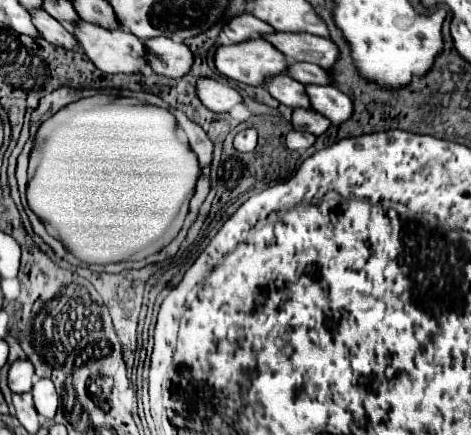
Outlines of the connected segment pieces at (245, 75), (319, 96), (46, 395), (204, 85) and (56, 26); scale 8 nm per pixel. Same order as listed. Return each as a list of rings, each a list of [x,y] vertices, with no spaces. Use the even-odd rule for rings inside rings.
[[[262,38],[218,46],[214,64],[222,76],[248,86],[262,86],[266,78],[282,74],[288,66],[286,56]]]
[[[306,84],[306,94],[310,98],[310,106],[324,114],[332,124],[344,122],[352,114],[352,102],[346,94],[336,90],[334,86],[312,86]]]
[[[40,378],[32,386],[32,396],[34,396],[34,406],[40,416],[44,416],[44,418],[56,416],[60,402],[58,402],[58,394],[56,394],[56,388],[50,378]]]
[[[196,78],[196,94],[200,102],[212,112],[228,112],[232,106],[242,102],[242,96],[222,80]]]
[[[28,10],[30,18],[32,18],[32,24],[36,26],[36,30],[40,32],[40,36],[44,40],[48,40],[50,44],[54,46],[62,46],[62,48],[68,48],[68,50],[78,50],[78,42],[76,38],[54,18],[50,18],[50,14],[46,14],[44,10]]]

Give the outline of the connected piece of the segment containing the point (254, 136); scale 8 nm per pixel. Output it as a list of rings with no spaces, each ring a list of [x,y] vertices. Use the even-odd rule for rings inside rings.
[[[246,128],[246,130],[238,132],[234,138],[234,148],[238,152],[252,152],[256,148],[256,144],[258,144],[258,132],[254,128]]]

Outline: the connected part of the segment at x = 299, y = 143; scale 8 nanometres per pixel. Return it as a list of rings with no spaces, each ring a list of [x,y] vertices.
[[[292,130],[288,136],[286,136],[286,146],[290,150],[306,150],[314,144],[316,136],[314,134],[308,134],[308,132],[296,132]]]

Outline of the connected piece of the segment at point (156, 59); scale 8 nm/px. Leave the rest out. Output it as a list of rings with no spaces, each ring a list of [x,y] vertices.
[[[152,38],[144,42],[148,66],[162,76],[182,78],[192,66],[192,52],[170,38]]]

